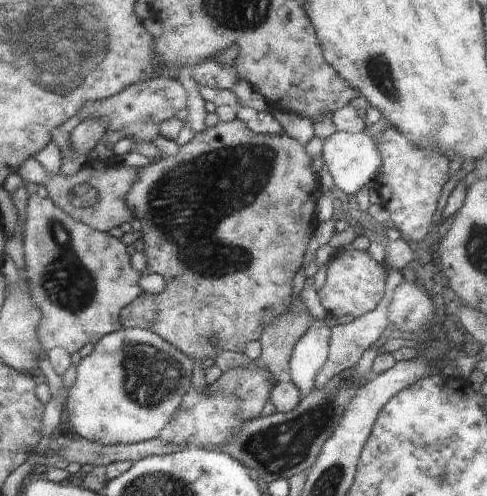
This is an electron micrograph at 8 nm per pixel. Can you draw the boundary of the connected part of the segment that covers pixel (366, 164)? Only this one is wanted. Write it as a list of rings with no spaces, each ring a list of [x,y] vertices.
[[[335,131],[324,140],[322,157],[324,166],[326,166],[333,178],[336,191],[344,192],[351,199],[364,186],[368,186],[370,182],[374,183],[376,174],[378,174],[380,166],[382,166],[379,144],[376,144],[372,140],[372,136],[365,131],[358,134]]]

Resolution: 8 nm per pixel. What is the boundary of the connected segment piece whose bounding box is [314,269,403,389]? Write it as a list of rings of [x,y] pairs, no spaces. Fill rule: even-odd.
[[[392,269],[388,275],[388,284],[387,284],[387,294],[383,296],[382,302],[374,311],[367,312],[364,316],[356,317],[355,320],[348,324],[336,324],[336,326],[331,328],[331,337],[329,338],[329,348],[326,362],[324,366],[318,370],[316,374],[316,380],[314,384],[318,388],[322,388],[330,378],[338,375],[344,369],[355,365],[360,357],[366,350],[368,350],[381,334],[385,334],[386,330],[390,327],[390,320],[388,320],[388,306],[392,302],[392,294],[394,290],[402,284],[403,276],[401,271]]]

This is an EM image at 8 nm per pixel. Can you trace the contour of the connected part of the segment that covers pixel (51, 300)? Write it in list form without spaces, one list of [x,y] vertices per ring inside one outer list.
[[[37,193],[26,200],[26,216],[24,216],[24,249],[25,275],[30,284],[30,294],[34,304],[42,312],[42,320],[38,326],[38,340],[46,351],[52,348],[64,348],[69,354],[78,352],[87,344],[97,343],[103,336],[122,328],[122,310],[140,296],[138,288],[138,272],[130,264],[130,256],[122,240],[110,236],[108,232],[100,232],[74,220],[64,212],[53,200],[42,198]]]

